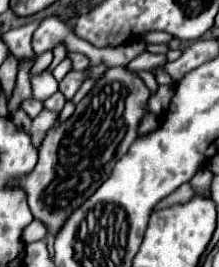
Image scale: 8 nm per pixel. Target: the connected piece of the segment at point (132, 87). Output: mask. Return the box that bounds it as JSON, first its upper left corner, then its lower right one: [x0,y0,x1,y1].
[20,67,148,235]

